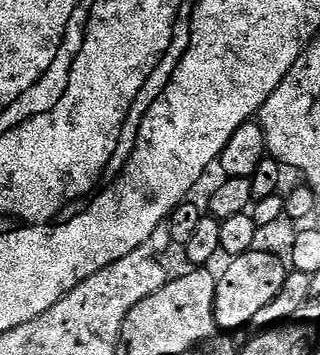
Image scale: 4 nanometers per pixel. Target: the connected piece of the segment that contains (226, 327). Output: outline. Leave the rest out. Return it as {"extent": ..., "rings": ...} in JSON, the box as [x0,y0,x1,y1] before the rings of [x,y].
{"extent":[214,250,289,333],"rings":[[[253,250],[241,256],[229,259],[228,269],[219,273],[216,282],[216,297],[214,298],[214,314],[216,324],[225,333],[235,333],[235,328],[248,328],[254,314],[262,310],[282,290],[284,279],[288,276],[289,269],[276,256],[268,252]]]}

